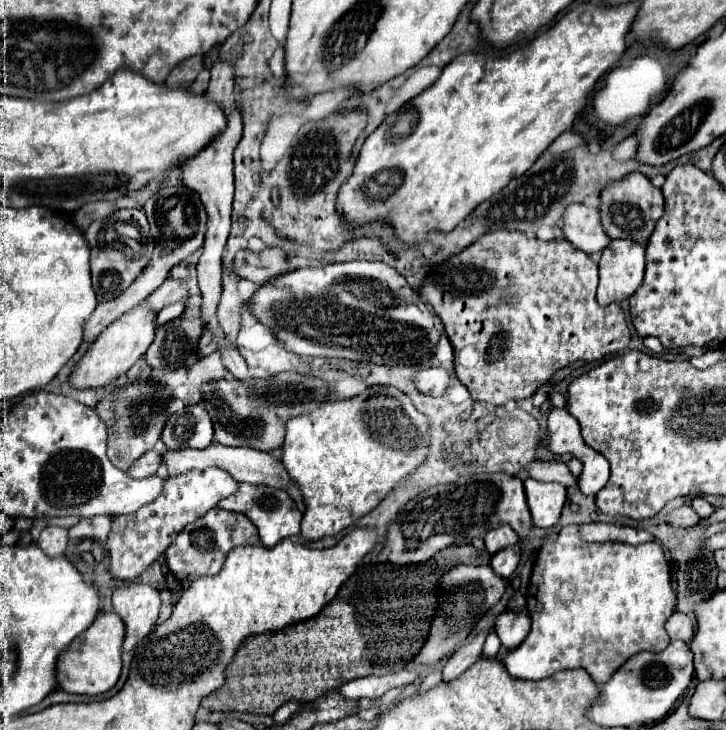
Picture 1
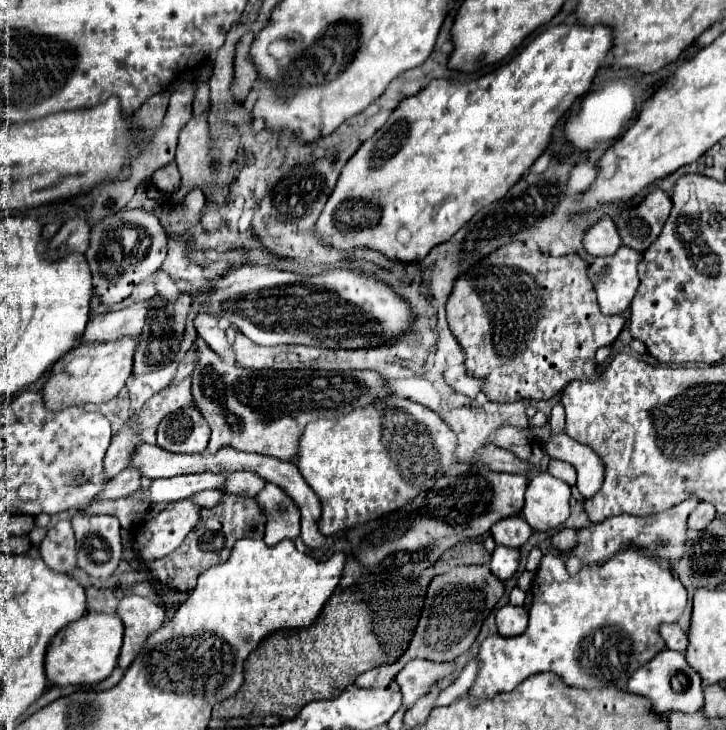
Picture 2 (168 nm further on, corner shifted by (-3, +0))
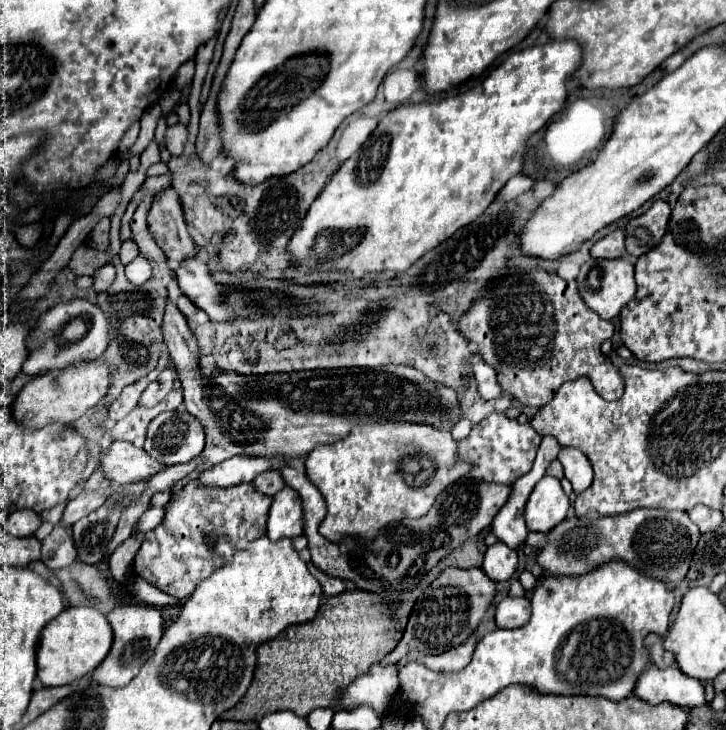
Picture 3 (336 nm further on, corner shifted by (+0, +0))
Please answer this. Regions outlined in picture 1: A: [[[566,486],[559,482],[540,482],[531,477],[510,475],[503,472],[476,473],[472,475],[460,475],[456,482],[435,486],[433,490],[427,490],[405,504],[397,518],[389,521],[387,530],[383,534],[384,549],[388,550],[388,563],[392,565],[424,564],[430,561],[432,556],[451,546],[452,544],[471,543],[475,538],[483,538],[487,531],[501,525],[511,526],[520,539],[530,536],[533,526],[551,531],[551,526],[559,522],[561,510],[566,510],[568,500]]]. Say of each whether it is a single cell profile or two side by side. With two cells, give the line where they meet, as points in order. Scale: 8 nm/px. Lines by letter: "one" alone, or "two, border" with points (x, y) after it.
A: two, border (523, 476), (525, 499), (531, 522), (534, 525)

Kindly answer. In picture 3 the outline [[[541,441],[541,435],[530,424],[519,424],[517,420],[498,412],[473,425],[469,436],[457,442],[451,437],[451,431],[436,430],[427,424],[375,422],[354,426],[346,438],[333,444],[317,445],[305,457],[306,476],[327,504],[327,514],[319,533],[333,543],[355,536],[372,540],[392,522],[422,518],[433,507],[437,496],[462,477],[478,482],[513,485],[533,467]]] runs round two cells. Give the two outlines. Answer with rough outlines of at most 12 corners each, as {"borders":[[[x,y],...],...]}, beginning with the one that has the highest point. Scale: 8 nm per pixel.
{"borders":[[[493,412],[456,442],[466,477],[513,485],[541,435]],[[354,426],[306,476],[319,533],[372,540],[466,477],[451,431]]]}

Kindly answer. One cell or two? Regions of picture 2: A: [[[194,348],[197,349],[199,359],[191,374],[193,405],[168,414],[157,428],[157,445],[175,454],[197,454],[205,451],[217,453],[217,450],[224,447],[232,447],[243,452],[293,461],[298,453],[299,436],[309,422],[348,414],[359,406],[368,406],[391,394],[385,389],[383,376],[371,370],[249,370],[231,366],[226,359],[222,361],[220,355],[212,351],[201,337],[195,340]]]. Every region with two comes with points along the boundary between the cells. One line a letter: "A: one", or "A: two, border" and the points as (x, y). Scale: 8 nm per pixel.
A: two, border (193, 405), (209, 425), (210, 436), (206, 447), (207, 450)

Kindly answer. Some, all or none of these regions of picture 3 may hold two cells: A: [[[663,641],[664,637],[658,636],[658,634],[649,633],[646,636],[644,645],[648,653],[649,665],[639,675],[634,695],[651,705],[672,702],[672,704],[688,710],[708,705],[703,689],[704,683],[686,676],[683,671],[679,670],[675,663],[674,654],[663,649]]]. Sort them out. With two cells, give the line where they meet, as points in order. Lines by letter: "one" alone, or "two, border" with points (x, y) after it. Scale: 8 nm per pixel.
A: two, border (649, 664), (652, 663), (661, 668), (671, 664), (675, 665)

